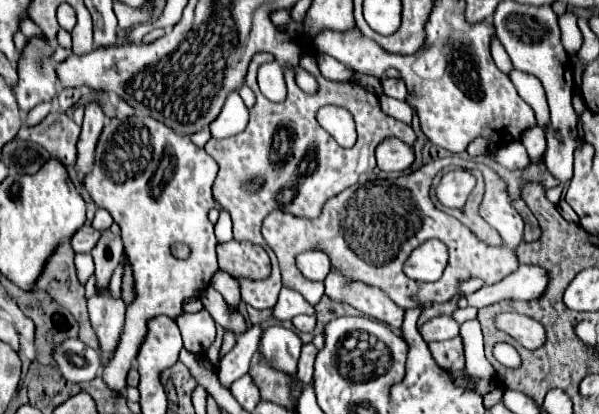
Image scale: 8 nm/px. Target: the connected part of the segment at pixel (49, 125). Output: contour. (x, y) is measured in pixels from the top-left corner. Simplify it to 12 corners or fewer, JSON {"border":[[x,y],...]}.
{"border":[[66,113],[22,123],[16,139],[74,165],[80,127]]}

